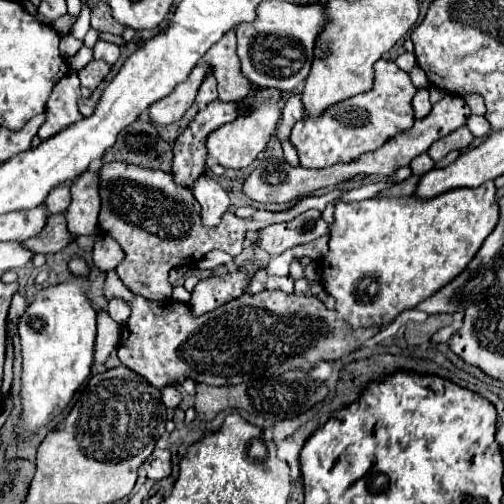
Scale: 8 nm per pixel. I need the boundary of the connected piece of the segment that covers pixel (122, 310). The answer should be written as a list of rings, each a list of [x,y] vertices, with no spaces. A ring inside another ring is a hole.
[[[111,300],[107,312],[109,312],[109,316],[111,316],[115,322],[125,324],[127,318],[129,318],[129,314],[131,314],[131,308],[129,308],[123,300]]]

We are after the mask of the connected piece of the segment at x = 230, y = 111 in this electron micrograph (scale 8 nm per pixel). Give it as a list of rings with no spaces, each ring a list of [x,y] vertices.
[[[215,100],[215,102],[211,102],[211,106],[205,106],[203,110],[199,110],[199,114],[189,122],[187,130],[183,130],[183,132],[177,136],[175,144],[173,144],[171,174],[173,174],[175,184],[185,186],[185,188],[193,188],[195,180],[201,178],[201,176],[205,174],[205,168],[207,168],[207,146],[205,146],[207,136],[209,136],[213,130],[221,128],[223,124],[233,122],[235,116],[237,116],[237,104],[233,104],[233,102],[231,102],[231,104],[223,104],[223,102]]]

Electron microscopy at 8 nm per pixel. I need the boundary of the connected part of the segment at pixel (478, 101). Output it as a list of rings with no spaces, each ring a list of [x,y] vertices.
[[[467,94],[463,96],[467,105],[469,106],[471,113],[474,115],[485,115],[486,106],[484,103],[484,99],[479,94]]]

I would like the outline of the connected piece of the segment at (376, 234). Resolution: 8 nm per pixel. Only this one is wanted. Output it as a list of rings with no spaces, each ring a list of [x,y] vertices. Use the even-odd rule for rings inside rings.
[[[485,182],[479,188],[449,190],[431,200],[419,200],[415,196],[403,198],[369,198],[355,204],[343,204],[335,208],[335,224],[331,228],[329,252],[319,260],[321,284],[335,298],[335,312],[351,328],[361,326],[387,326],[403,310],[415,308],[425,298],[447,286],[457,278],[465,266],[475,258],[485,238],[493,232],[499,206],[495,196],[495,184]]]

